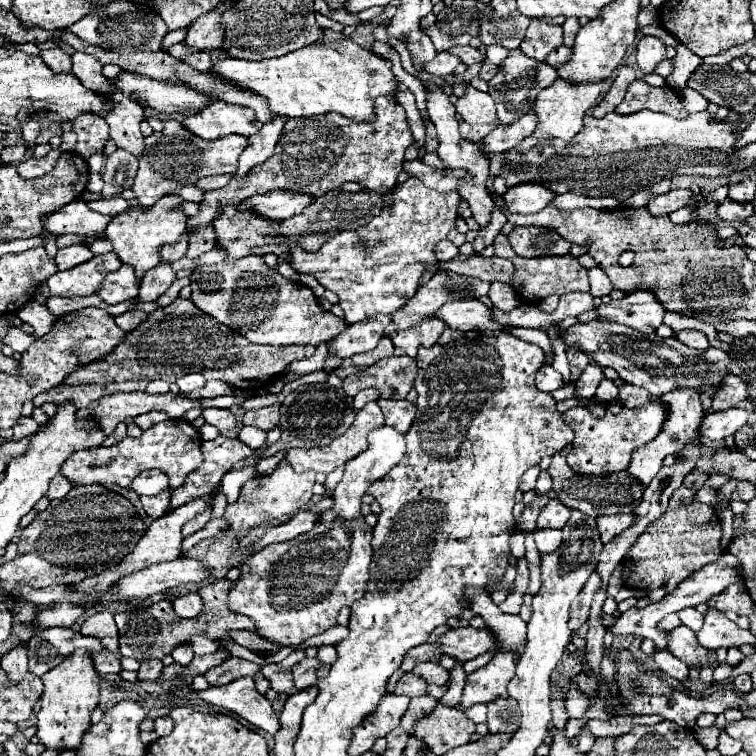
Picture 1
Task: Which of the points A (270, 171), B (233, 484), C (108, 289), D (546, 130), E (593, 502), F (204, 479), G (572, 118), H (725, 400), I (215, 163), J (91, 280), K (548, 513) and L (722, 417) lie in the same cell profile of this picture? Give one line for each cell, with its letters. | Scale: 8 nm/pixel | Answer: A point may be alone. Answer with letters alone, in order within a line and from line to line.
A
B
C
D G
E
F
H
I
J
K
L

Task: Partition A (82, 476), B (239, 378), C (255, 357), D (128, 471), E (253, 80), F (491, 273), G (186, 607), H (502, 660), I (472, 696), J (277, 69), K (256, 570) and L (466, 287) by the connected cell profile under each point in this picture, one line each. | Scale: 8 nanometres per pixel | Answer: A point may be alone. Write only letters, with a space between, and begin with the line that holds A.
A D
B C
E J
F
G
H I
K
L

